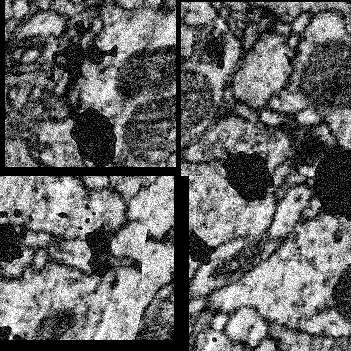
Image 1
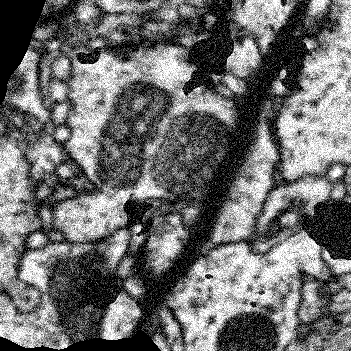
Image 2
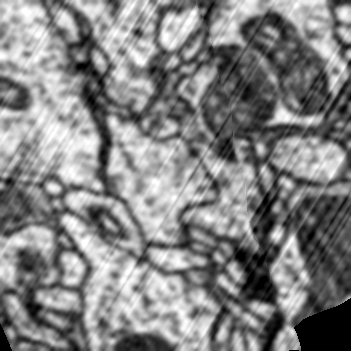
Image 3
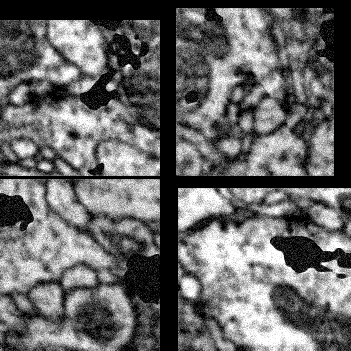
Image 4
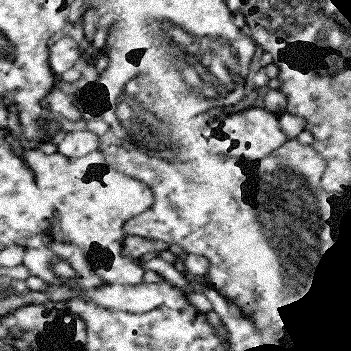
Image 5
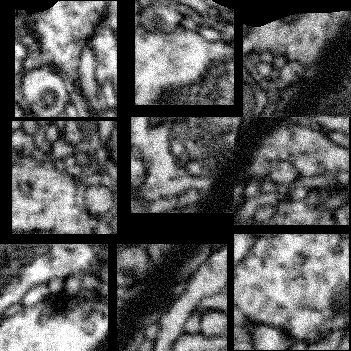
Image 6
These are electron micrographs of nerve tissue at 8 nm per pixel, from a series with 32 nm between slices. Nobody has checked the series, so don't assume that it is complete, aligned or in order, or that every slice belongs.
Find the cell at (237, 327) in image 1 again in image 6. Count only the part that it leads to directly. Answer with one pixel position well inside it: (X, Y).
(216, 323)

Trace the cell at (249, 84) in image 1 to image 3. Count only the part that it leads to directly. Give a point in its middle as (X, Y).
(313, 159)

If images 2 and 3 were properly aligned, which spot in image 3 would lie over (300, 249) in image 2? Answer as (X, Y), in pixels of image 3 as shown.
(106, 259)

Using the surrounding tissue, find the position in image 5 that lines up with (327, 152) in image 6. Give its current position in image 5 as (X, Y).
(241, 283)

